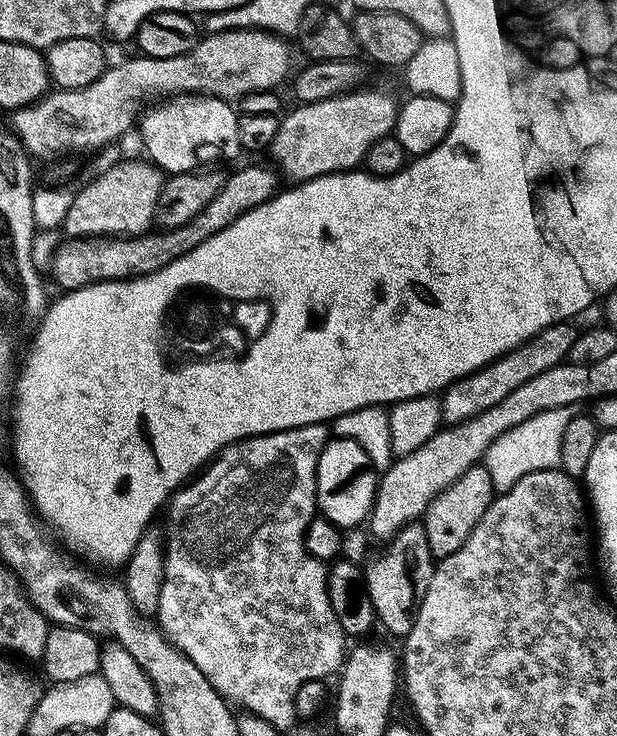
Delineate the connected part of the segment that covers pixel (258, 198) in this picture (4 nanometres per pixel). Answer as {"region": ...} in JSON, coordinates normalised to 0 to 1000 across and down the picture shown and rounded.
{"region":[[[408,223],[404,228],[389,228],[378,239],[371,238],[361,253],[347,264],[347,274],[334,280],[321,291],[287,310],[271,313],[241,313],[232,321],[138,321],[110,323],[104,333],[84,348],[84,380],[105,398],[138,391],[147,386],[164,386],[173,380],[216,380],[237,372],[250,372],[263,367],[263,361],[276,361],[295,345],[308,345],[334,329],[334,323],[347,323],[353,313],[366,313],[392,291],[412,285],[449,265],[447,245],[451,234],[446,227],[426,228],[421,223]]]}

